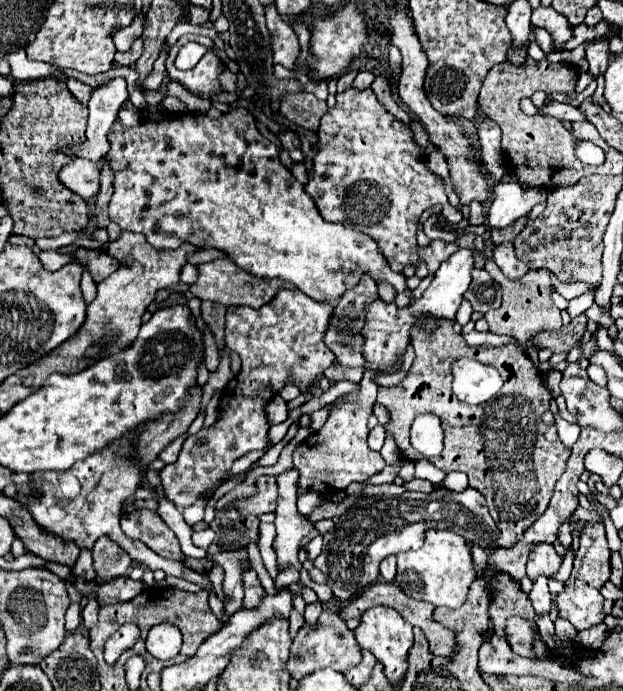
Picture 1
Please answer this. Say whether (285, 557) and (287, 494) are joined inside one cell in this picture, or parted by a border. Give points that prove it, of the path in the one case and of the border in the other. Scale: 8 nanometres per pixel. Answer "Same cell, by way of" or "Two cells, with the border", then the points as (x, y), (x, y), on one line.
Same cell, by way of (285, 535)

